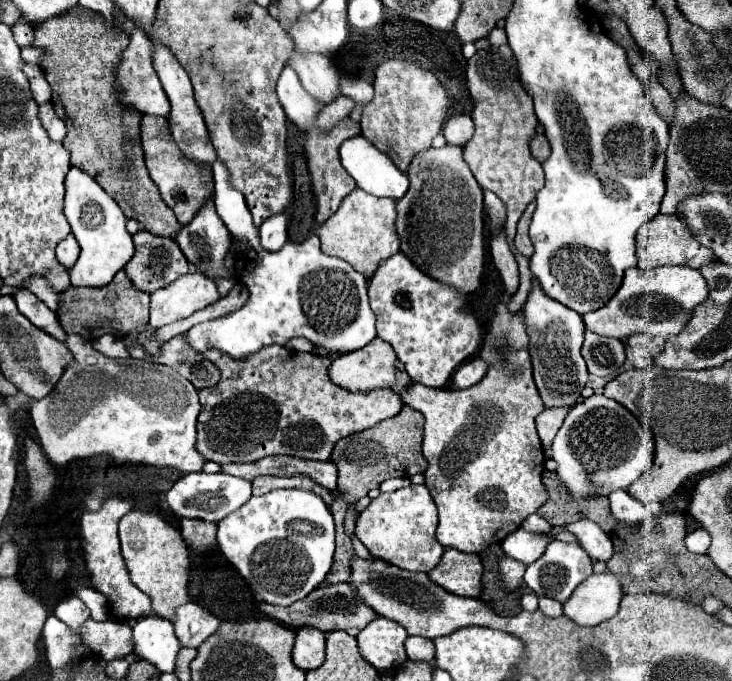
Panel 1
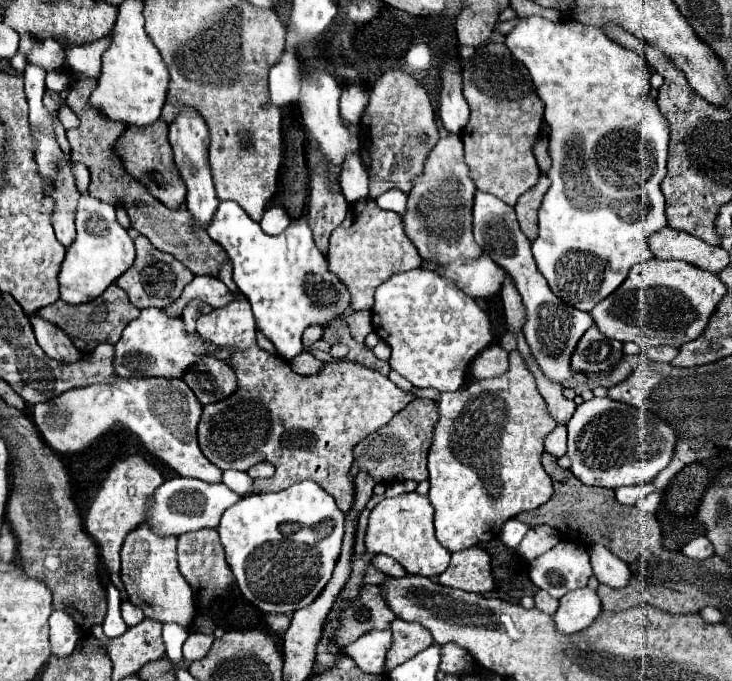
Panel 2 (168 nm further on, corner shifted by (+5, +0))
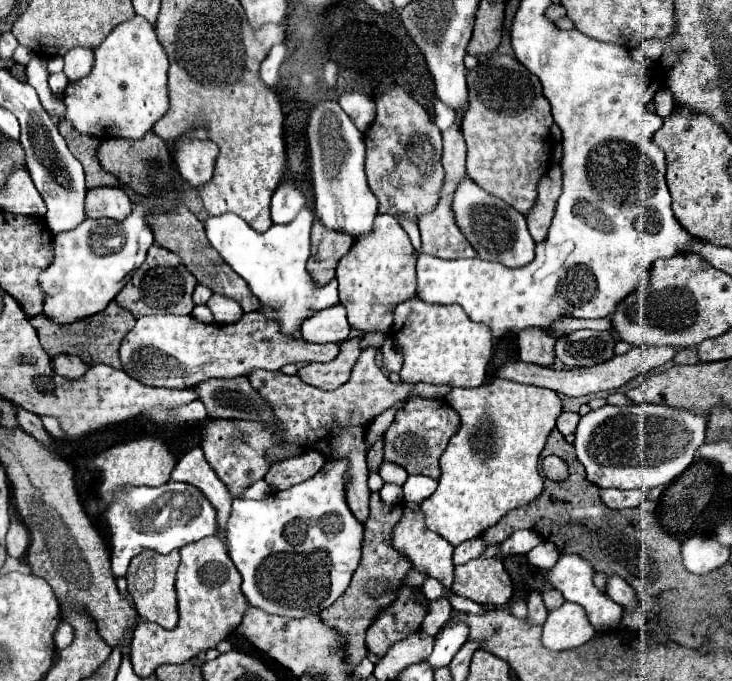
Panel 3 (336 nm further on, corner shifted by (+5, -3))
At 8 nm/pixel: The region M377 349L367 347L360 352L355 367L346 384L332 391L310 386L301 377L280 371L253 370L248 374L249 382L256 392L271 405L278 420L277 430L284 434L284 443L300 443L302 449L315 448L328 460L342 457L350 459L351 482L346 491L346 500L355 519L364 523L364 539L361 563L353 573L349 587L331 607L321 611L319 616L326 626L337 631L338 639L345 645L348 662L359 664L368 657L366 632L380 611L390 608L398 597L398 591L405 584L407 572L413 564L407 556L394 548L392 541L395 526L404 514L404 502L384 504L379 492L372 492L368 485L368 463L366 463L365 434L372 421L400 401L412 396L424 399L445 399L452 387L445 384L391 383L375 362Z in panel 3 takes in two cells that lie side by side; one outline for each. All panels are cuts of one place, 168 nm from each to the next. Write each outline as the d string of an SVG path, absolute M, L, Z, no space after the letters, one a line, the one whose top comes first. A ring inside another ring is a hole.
M367 347L360 352L355 367L346 384L332 391L324 391L310 386L301 377L280 371L253 370L248 374L249 382L256 392L271 405L278 420L277 430L284 434L284 443L300 443L302 449L315 448L328 460L342 457L350 459L351 482L346 491L346 500L355 519L365 523L370 516L371 489L368 485L368 463L366 463L365 434L372 421L400 401L412 396L424 399L445 399L452 387L445 384L404 384L391 383L375 362L377 349Z
M379 492L370 495L370 516L364 523L361 563L353 573L349 587L331 607L319 614L326 626L337 631L338 639L345 645L348 662L352 665L359 664L370 655L366 642L367 629L379 617L380 611L390 608L396 601L398 591L405 584L407 572L414 568L407 556L397 551L392 544L392 533L404 514L404 502L384 504L379 496Z

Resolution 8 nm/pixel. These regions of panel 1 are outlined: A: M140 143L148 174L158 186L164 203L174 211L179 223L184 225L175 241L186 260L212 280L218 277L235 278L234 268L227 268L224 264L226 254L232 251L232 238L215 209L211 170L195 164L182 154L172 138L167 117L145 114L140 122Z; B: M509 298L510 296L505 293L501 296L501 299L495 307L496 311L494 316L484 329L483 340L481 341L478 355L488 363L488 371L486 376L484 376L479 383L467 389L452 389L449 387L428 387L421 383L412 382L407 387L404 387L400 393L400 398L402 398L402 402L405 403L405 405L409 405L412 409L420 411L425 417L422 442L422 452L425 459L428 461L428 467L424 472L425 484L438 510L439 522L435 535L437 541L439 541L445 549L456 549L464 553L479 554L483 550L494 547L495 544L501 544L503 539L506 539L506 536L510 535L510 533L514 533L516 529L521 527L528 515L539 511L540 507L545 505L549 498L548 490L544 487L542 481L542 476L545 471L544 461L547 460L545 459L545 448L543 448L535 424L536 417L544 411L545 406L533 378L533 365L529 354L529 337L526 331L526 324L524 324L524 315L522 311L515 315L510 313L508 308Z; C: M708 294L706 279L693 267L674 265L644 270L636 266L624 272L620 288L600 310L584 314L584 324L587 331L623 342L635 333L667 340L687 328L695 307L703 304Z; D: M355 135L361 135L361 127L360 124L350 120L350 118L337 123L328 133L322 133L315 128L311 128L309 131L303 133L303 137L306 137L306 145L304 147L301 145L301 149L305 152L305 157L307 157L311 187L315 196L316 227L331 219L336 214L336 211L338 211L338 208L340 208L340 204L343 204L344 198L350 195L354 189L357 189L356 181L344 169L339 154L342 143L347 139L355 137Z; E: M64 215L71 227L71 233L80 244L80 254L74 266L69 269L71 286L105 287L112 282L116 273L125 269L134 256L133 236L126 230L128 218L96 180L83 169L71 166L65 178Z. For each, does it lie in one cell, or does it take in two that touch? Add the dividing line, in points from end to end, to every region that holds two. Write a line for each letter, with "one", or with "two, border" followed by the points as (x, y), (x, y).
A: two, border (211, 194), (193, 215), (192, 219), (184, 226)
B: one
C: one
D: one
E: one

